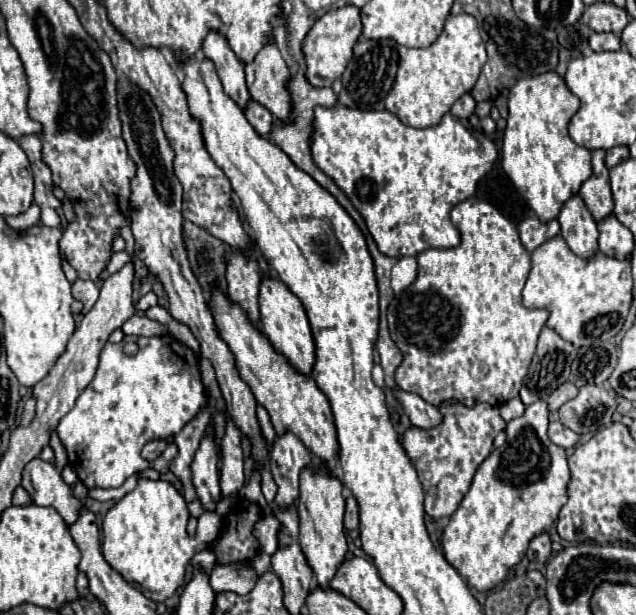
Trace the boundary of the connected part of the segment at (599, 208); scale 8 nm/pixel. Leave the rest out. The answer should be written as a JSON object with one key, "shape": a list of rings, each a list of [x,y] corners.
{"shape":[[[603,150],[593,152],[593,174],[579,190],[579,196],[587,204],[591,216],[595,218],[595,222],[601,222],[601,220],[605,220],[607,216],[613,214],[609,170],[605,168],[603,158],[605,158]]]}

